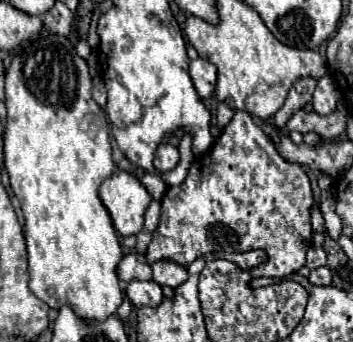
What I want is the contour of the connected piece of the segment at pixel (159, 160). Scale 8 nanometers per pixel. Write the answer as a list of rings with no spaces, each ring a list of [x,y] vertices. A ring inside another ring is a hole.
[[[160,145],[156,149],[156,157],[154,157],[154,167],[158,173],[166,173],[172,171],[178,163],[178,149],[172,145]]]

